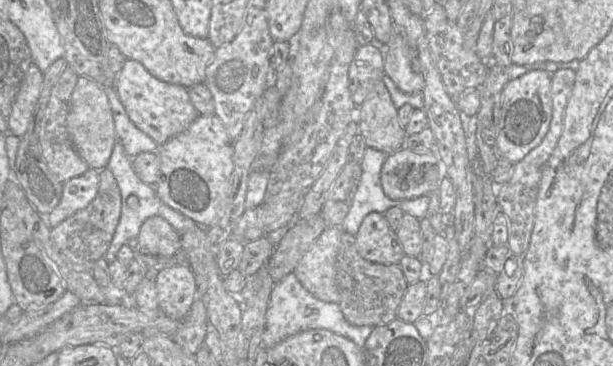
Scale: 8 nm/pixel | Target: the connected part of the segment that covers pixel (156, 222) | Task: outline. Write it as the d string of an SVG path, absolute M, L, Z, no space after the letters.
M152 216L142 224L137 245L145 254L172 256L181 250L181 237L164 218Z

